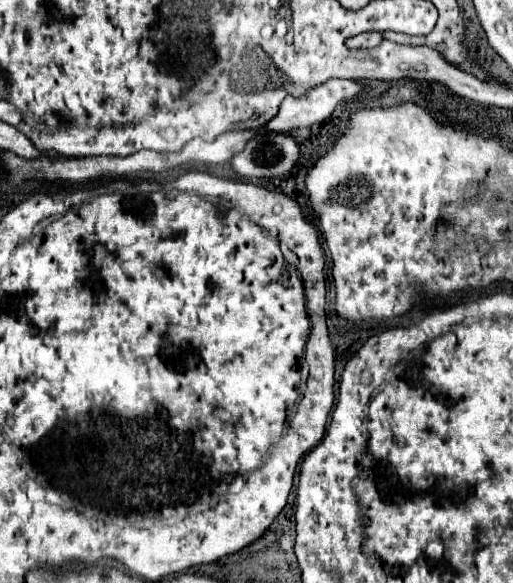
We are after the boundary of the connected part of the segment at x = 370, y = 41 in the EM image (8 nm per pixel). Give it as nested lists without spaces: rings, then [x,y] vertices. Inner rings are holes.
[[[362,33],[362,35],[356,35],[356,37],[350,37],[346,41],[346,47],[350,49],[374,49],[378,47],[378,43],[382,43],[386,37],[384,33]]]

